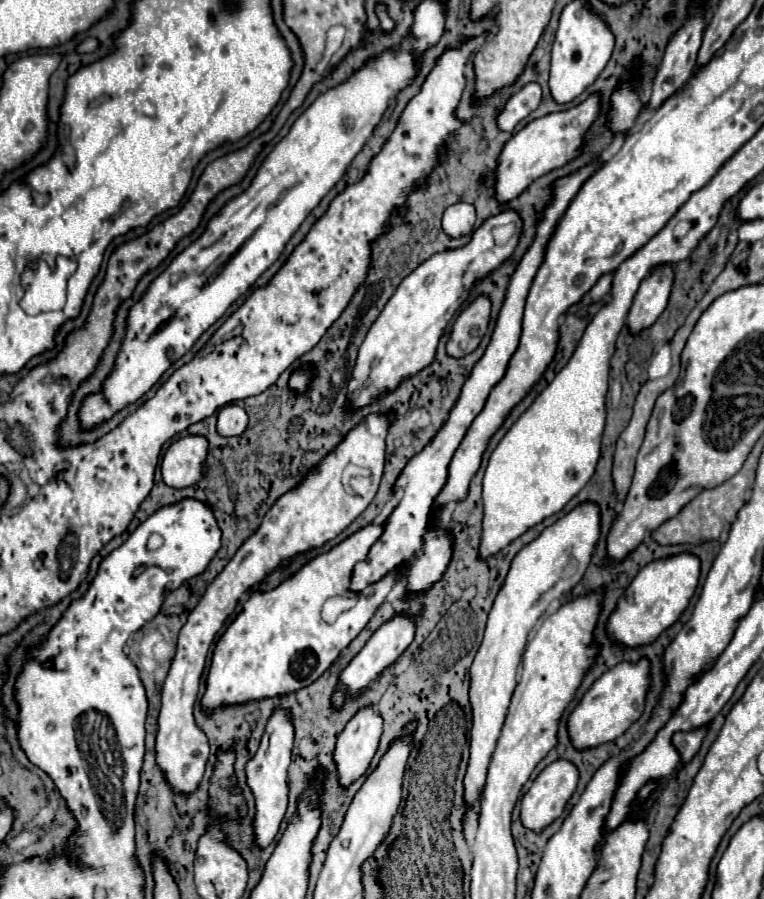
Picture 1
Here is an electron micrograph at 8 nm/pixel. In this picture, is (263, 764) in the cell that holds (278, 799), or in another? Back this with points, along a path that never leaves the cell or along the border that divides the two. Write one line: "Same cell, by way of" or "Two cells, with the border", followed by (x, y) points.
Same cell, by way of (270, 781)

